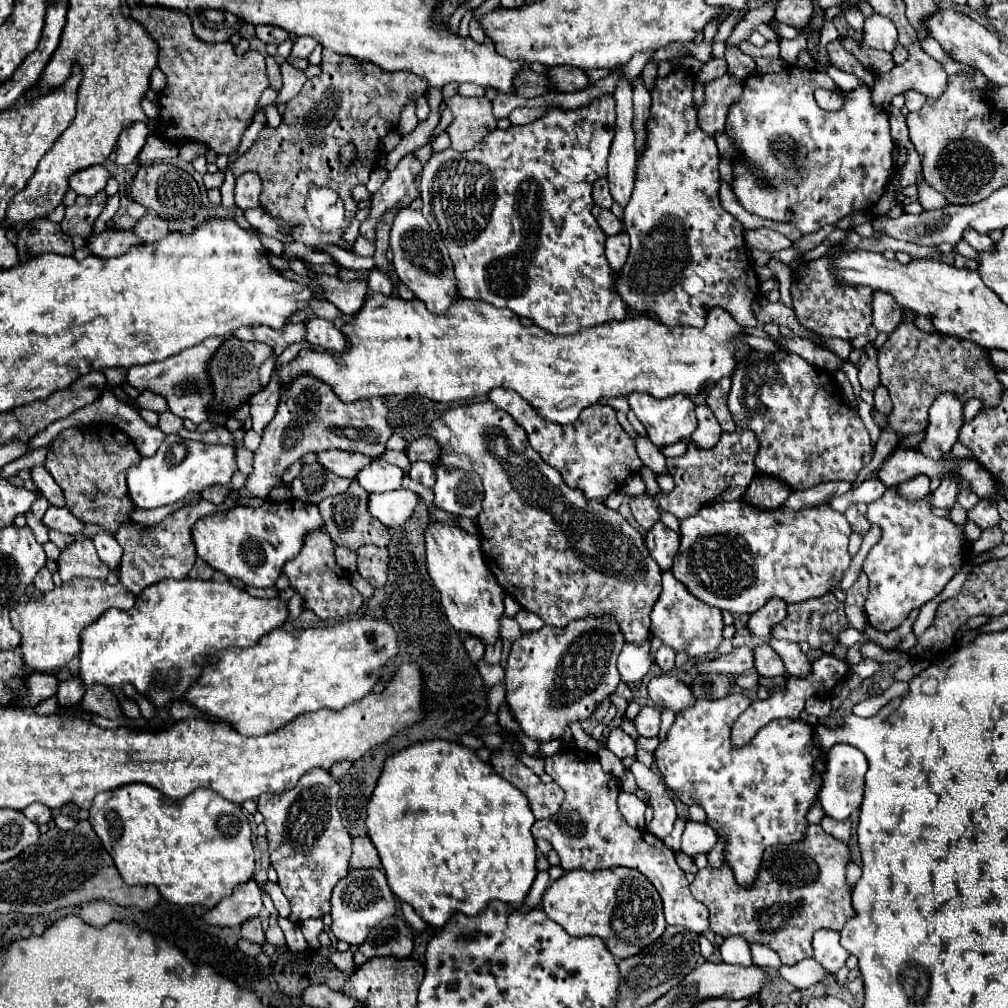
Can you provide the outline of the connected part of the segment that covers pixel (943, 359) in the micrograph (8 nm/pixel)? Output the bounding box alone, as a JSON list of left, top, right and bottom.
[852,319,1003,488]

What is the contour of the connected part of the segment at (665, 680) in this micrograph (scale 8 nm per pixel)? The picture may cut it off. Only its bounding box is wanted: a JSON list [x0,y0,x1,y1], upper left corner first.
[647,675,695,713]

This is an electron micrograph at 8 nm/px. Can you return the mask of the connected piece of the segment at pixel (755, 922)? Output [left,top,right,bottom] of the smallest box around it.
[689,825,855,965]

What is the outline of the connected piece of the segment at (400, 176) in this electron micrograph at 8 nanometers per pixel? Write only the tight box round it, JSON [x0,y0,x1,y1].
[361,153,423,241]

